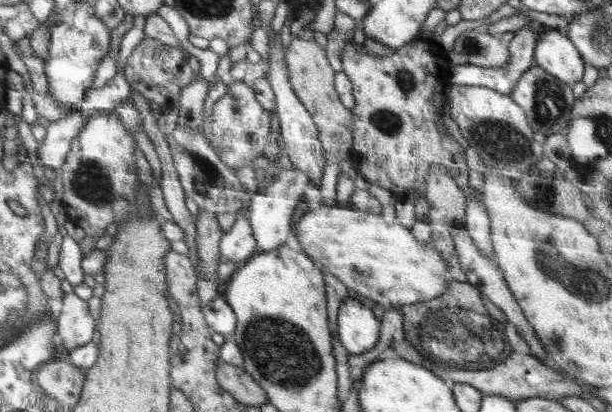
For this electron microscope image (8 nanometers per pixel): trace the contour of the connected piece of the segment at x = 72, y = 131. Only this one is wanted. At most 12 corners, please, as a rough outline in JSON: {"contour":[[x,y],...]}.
{"contour":[[81,113],[52,122],[38,155],[61,169],[74,139],[88,125]]}

